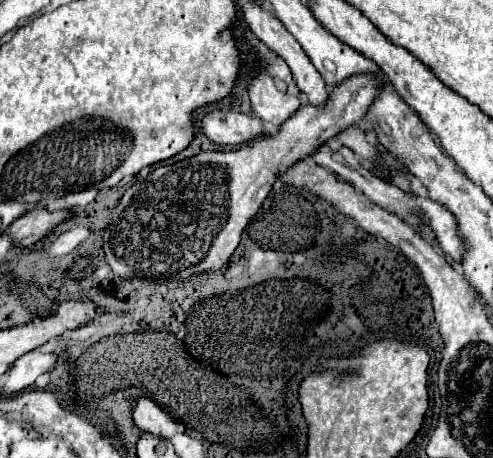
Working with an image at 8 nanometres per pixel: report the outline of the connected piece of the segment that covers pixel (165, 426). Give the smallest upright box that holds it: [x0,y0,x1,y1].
[132,397,184,437]

